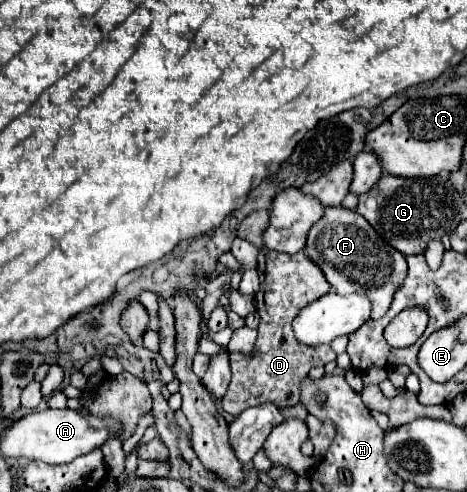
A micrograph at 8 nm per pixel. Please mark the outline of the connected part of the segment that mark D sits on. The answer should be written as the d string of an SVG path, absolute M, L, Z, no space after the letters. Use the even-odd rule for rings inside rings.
M265 209L253 211L249 217L245 217L239 225L239 237L247 239L251 245L259 249L259 279L263 289L263 303L257 305L259 313L259 335L257 343L253 347L251 357L239 357L229 355L231 361L231 383L229 391L225 395L223 411L237 417L241 411L261 405L261 403L273 403L277 407L291 407L299 403L299 397L295 397L295 391L299 389L299 381L317 365L327 365L329 361L335 361L335 351L329 345L321 347L303 347L303 343L297 343L293 335L293 319L297 313L307 307L309 303L317 301L319 297L327 295L331 291L325 275L319 271L319 267L303 253L279 253L273 249L267 249L263 245L263 229L269 225L269 213ZM245 229L251 229L245 233Z

